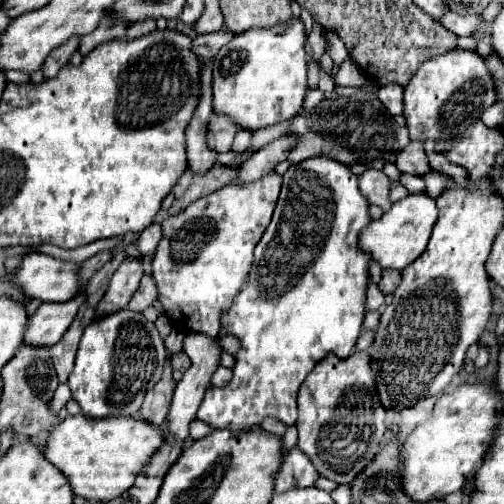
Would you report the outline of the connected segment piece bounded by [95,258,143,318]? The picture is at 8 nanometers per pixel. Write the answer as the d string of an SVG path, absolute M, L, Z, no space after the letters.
M127 258L115 270L105 296L99 300L95 308L95 318L101 318L105 314L113 314L125 308L133 296L133 290L137 290L141 276L143 276L143 264L137 258Z

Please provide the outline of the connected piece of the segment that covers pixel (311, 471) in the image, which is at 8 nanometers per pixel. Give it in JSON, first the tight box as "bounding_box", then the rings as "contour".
{"bounding_box":[275,448,319,494],"contour":[[[291,448],[283,454],[283,462],[275,474],[275,494],[283,494],[291,488],[309,488],[319,478],[309,458],[299,450]]]}

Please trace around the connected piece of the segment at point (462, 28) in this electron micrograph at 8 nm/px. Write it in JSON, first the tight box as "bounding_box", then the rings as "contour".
{"bounding_box":[441,12,479,36],"contour":[[[449,12],[445,16],[441,16],[441,22],[447,30],[451,30],[457,36],[471,36],[471,32],[479,26],[479,16],[477,14],[469,14],[469,16],[461,16],[455,12]]]}

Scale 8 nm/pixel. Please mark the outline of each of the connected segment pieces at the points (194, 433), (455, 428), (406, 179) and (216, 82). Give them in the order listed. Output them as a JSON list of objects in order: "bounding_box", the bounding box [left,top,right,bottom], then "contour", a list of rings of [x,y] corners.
[{"bounding_box":[189,420,213,440],"contour":[[[193,420],[189,425],[189,433],[192,439],[198,440],[203,438],[207,432],[211,432],[213,428],[211,426],[203,426],[203,422],[199,422],[199,420]]]},{"bounding_box":[401,382,501,502],"contour":[[[495,382],[463,384],[453,394],[437,400],[433,416],[421,422],[401,446],[401,484],[413,502],[445,498],[461,490],[465,480],[473,476],[493,442],[499,420],[495,404],[499,404],[499,400],[501,396],[495,392]]]},{"bounding_box":[399,174,425,194],"contour":[[[401,174],[399,184],[403,184],[403,186],[409,190],[409,194],[419,194],[419,192],[425,192],[425,182],[423,182],[423,178],[419,178],[419,176]]]},{"bounding_box":[213,18,307,130],"contour":[[[299,18],[273,28],[251,28],[233,36],[213,58],[213,110],[233,118],[241,130],[261,130],[299,114],[307,92],[305,32]]]}]

